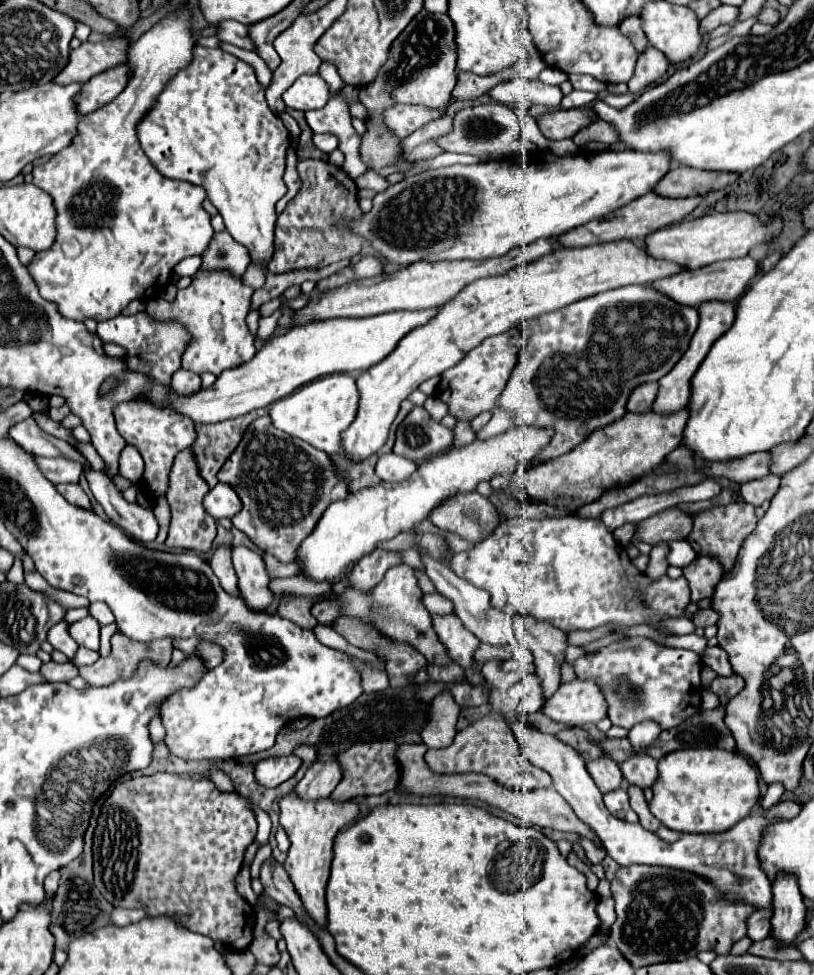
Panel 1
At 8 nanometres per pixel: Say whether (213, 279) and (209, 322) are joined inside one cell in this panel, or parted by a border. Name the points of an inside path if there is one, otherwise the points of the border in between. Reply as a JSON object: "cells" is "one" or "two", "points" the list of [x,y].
{"cells":"one","points":[[206,322]]}

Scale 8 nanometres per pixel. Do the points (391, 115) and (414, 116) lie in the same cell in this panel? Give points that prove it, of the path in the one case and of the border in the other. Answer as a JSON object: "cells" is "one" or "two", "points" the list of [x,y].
{"cells":"one","points":[[402,119]]}

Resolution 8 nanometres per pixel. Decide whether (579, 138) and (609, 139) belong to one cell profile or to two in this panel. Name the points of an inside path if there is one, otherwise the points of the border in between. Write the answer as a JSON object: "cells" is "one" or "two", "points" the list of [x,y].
{"cells":"one","points":[[594,134]]}

